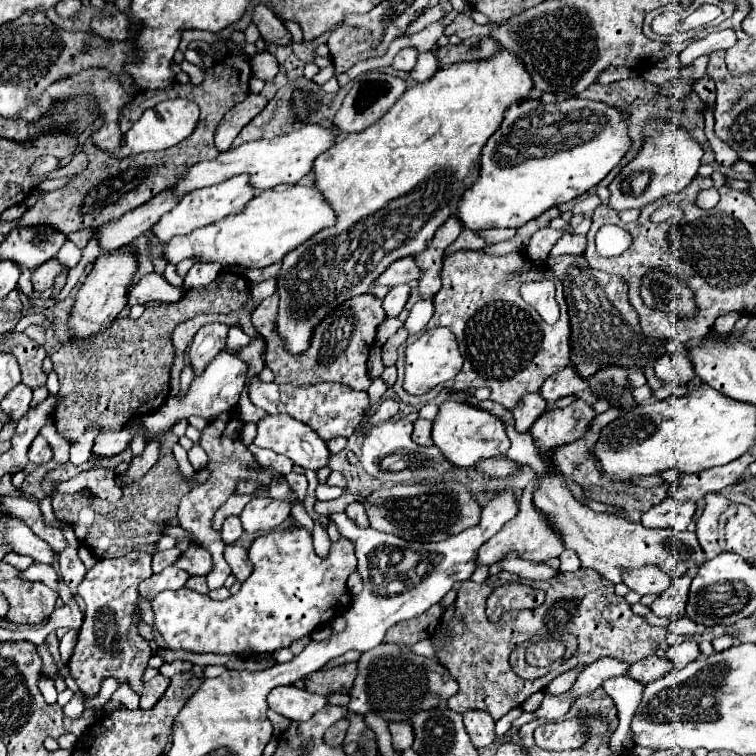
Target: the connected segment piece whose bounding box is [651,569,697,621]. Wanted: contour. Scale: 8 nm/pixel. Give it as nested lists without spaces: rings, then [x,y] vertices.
[[[689,569],[687,573],[679,575],[679,577],[671,578],[671,585],[665,593],[661,593],[653,605],[651,605],[651,611],[655,615],[665,615],[669,617],[671,621],[683,617],[685,613],[685,603],[687,603],[687,593],[689,593],[689,585],[695,577],[697,569]]]

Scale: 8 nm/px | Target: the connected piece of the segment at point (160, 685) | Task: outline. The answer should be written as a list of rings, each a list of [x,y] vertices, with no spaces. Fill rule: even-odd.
[[[157,675],[157,677],[153,677],[151,681],[147,681],[145,683],[145,689],[143,689],[143,695],[141,695],[141,709],[153,709],[155,707],[155,703],[163,697],[163,693],[165,693],[165,689],[169,687],[169,677],[165,677],[165,675]]]

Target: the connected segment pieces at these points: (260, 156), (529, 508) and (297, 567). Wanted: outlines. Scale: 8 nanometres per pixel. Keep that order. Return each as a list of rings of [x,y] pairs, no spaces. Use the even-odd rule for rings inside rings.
[[[305,125],[303,129],[283,135],[283,137],[249,141],[241,147],[219,153],[211,161],[199,161],[193,167],[189,167],[171,187],[173,197],[185,197],[187,193],[195,189],[217,185],[235,175],[249,175],[249,185],[253,185],[259,191],[273,189],[275,185],[281,185],[281,183],[299,183],[303,177],[311,173],[313,161],[321,153],[325,153],[333,143],[337,143],[337,133],[331,127],[321,127],[321,125]]]
[[[531,481],[525,487],[523,497],[519,501],[519,513],[513,517],[513,521],[507,521],[497,535],[493,535],[489,541],[485,541],[481,545],[481,549],[477,551],[477,565],[487,565],[489,567],[489,565],[499,563],[501,559],[505,559],[507,553],[517,553],[521,559],[527,559],[527,561],[533,561],[533,563],[547,563],[549,559],[561,555],[563,543],[559,541],[559,535],[553,533],[551,525],[547,525],[545,515],[535,509],[533,491],[535,491],[535,481]]]
[[[303,527],[295,531],[269,531],[253,541],[249,549],[249,559],[253,563],[251,577],[241,585],[241,591],[225,601],[213,601],[209,595],[199,595],[187,587],[177,591],[161,591],[153,597],[151,607],[155,613],[153,629],[159,631],[169,649],[185,649],[191,653],[217,653],[217,655],[245,655],[253,657],[259,653],[273,653],[281,647],[289,647],[293,641],[313,633],[319,625],[345,613],[351,593],[347,589],[347,577],[357,569],[357,557],[353,545],[347,539],[331,545],[327,559],[319,559],[311,545],[311,535]]]

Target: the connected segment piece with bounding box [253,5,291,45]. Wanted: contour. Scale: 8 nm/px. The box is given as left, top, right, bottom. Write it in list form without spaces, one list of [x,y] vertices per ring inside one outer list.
[[[265,5],[255,7],[253,23],[257,25],[257,29],[265,41],[273,41],[277,45],[287,45],[291,41],[291,33],[283,27],[283,23]]]

